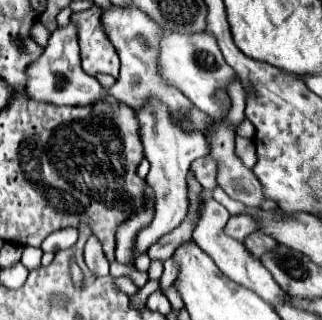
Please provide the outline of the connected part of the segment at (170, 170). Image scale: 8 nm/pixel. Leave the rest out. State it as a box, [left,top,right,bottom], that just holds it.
[132,98,208,258]

